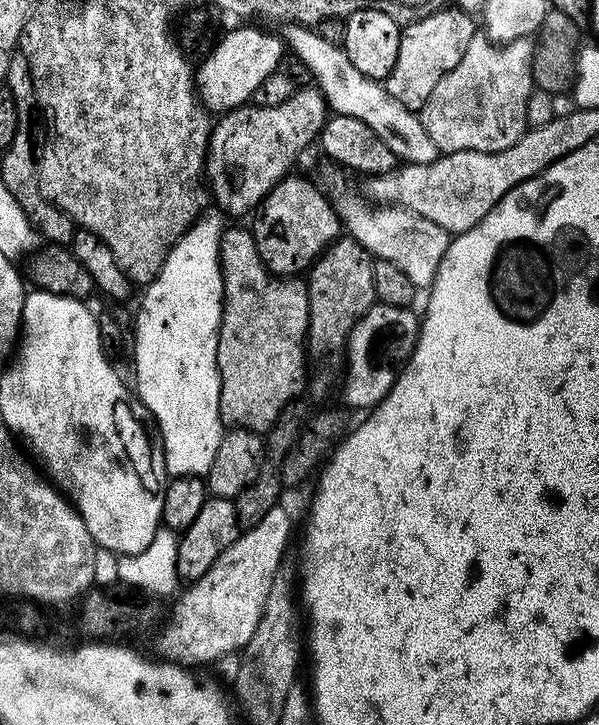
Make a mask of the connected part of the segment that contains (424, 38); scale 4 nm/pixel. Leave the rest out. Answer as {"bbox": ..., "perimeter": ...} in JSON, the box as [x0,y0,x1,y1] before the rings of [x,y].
{"bbox":[392,10,478,94],"perimeter":[[[436,10],[424,15],[428,16],[403,29],[392,76],[397,79],[398,87],[405,88],[408,92],[416,92],[421,88],[421,93],[427,94],[432,92],[439,80],[447,72],[454,70],[454,66],[464,57],[464,52],[477,35],[478,24],[463,10]]]}

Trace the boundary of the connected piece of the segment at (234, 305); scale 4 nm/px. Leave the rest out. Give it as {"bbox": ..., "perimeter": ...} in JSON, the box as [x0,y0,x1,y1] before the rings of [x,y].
{"bbox":[216,255,308,434],"perimeter":[[[253,255],[252,259],[252,289],[244,292],[241,296],[235,296],[232,290],[225,291],[224,294],[224,312],[220,315],[220,333],[218,334],[218,350],[216,351],[216,361],[218,362],[218,370],[222,377],[220,382],[220,421],[229,429],[245,428],[246,431],[257,432],[259,434],[266,433],[268,427],[279,421],[280,415],[284,413],[284,409],[297,399],[296,396],[300,391],[306,388],[306,341],[308,339],[308,286],[303,279],[300,278],[281,278],[272,275],[267,268],[264,267],[262,258]]]}

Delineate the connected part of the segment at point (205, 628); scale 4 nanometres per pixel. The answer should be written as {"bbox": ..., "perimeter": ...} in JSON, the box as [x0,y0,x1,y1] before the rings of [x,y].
{"bbox":[156,506,292,666],"perimeter":[[[284,506],[272,508],[270,514],[266,514],[266,518],[258,522],[258,526],[243,529],[235,542],[226,546],[222,554],[218,554],[214,566],[210,566],[210,570],[206,570],[202,578],[191,581],[185,587],[188,589],[175,597],[176,605],[173,606],[172,613],[169,614],[168,621],[165,622],[164,629],[156,640],[156,648],[160,651],[157,653],[169,662],[196,666],[192,664],[208,664],[211,660],[220,660],[223,656],[230,655],[232,651],[235,653],[237,650],[243,650],[264,616],[270,586],[276,581],[276,571],[285,563],[284,551],[288,548],[288,539],[291,536],[292,516]]]}

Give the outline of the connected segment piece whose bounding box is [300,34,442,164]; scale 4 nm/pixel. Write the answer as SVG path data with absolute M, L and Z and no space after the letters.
M319 34L304 36L300 40L300 60L308 67L308 72L313 76L315 87L324 94L324 100L328 103L329 109L337 116L353 116L366 126L394 155L397 161L409 164L430 164L439 158L442 153L440 149L430 142L426 130L422 126L419 115L412 112L400 100L395 100L383 87L381 81L371 80L350 58L344 53L343 47L338 44L331 44Z

